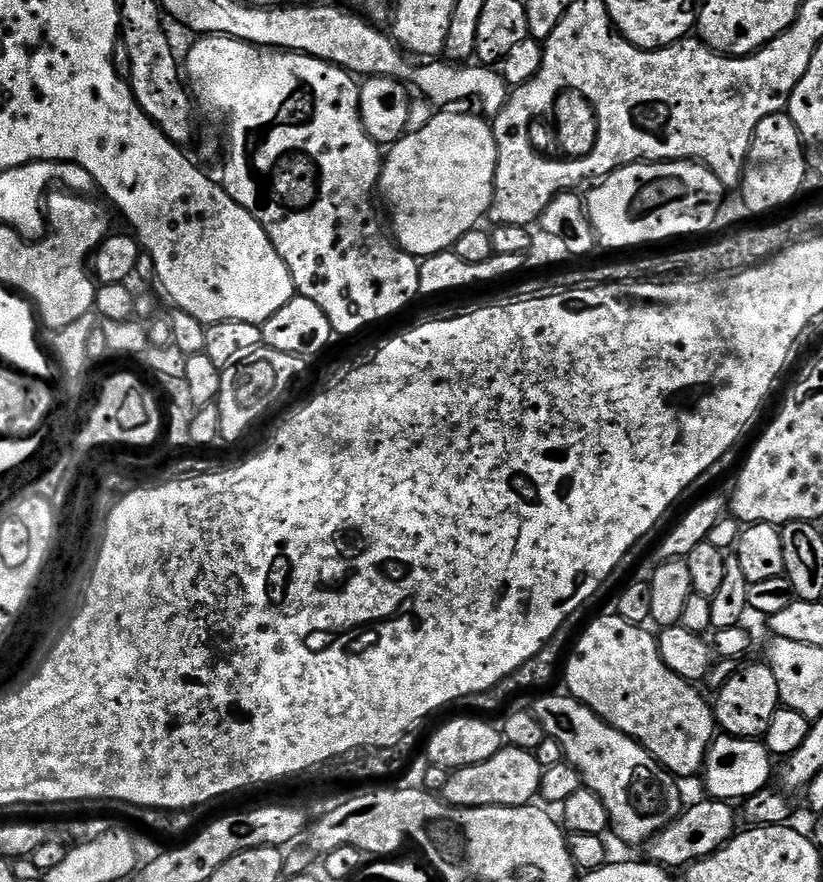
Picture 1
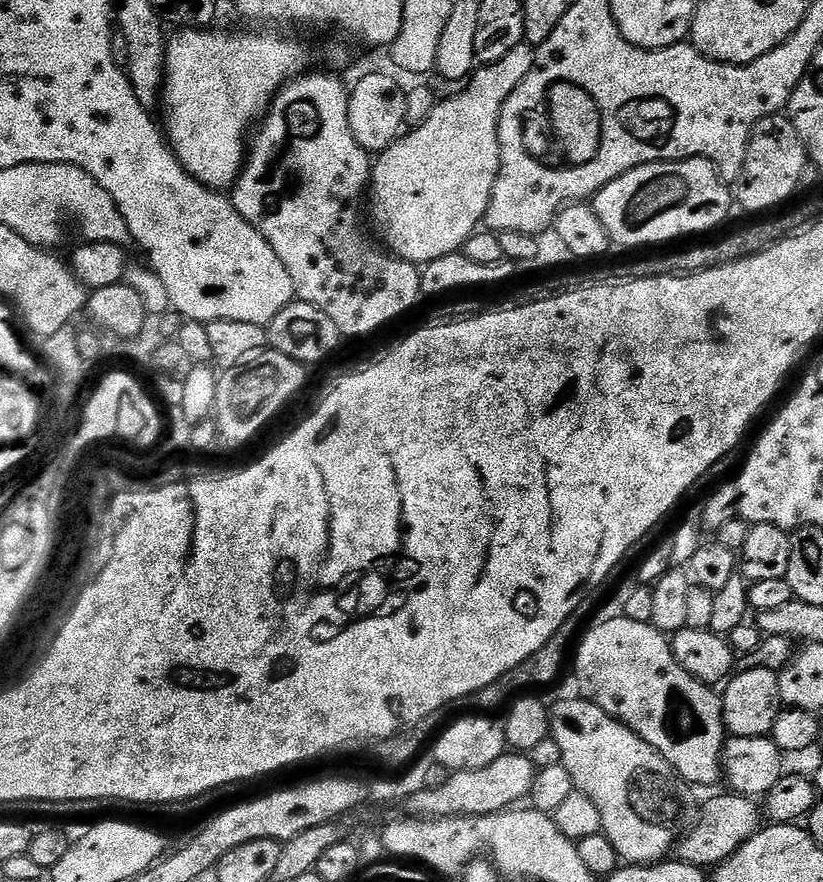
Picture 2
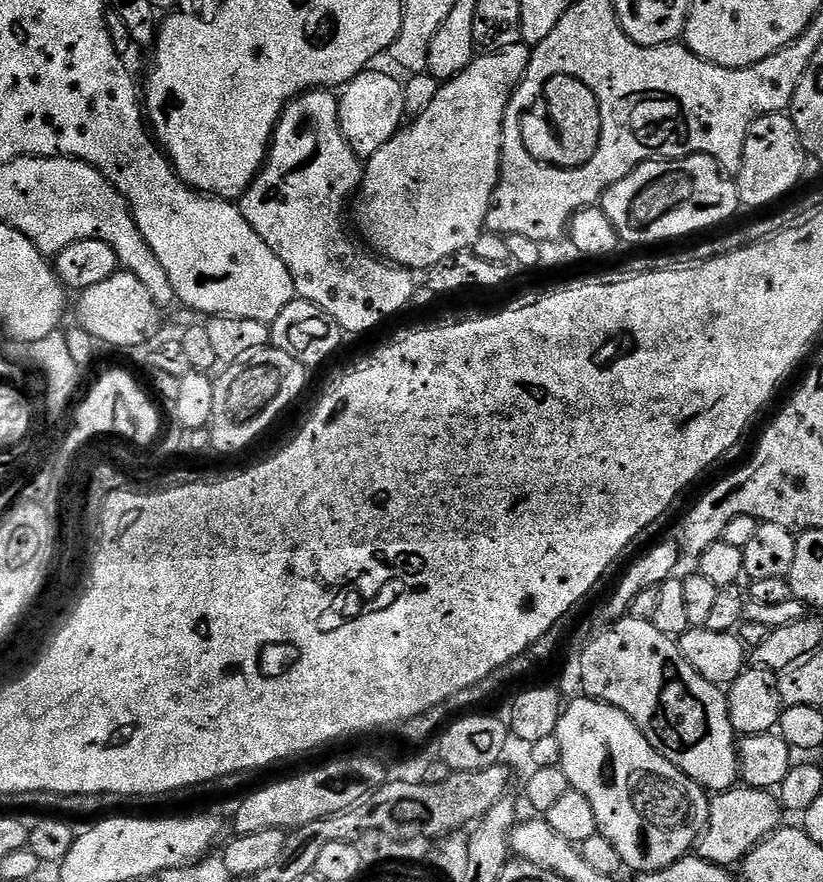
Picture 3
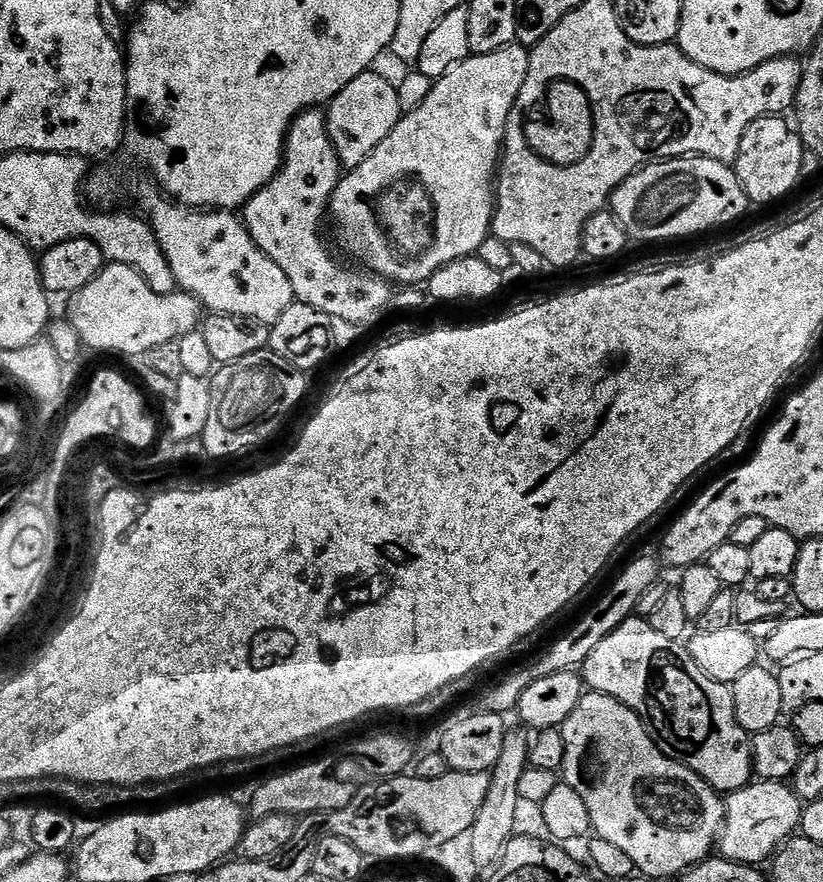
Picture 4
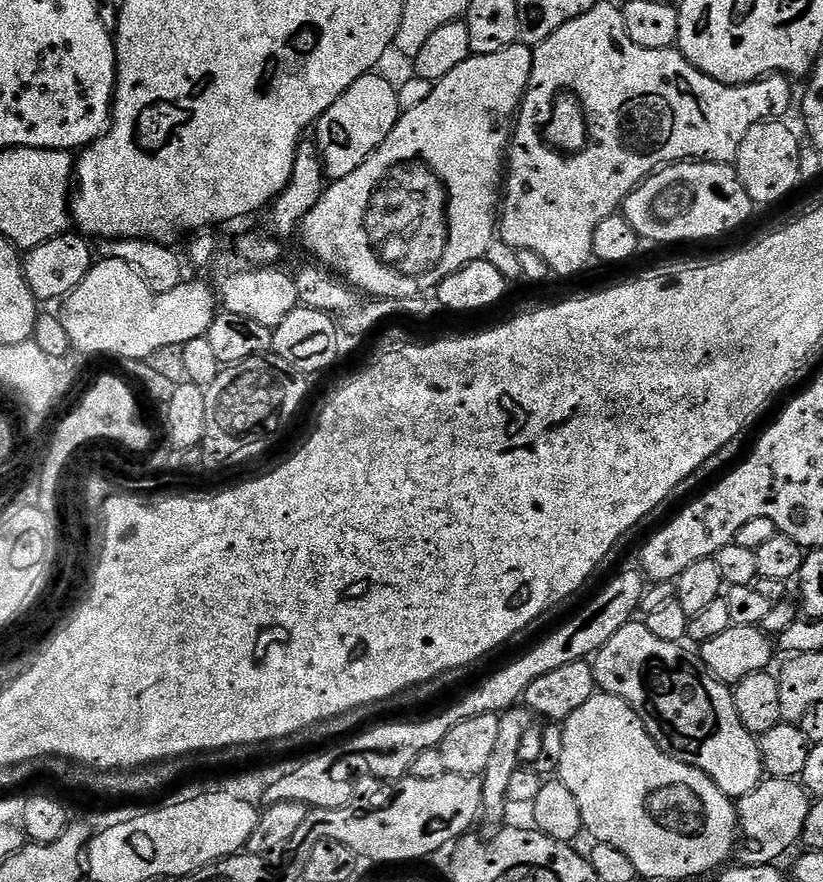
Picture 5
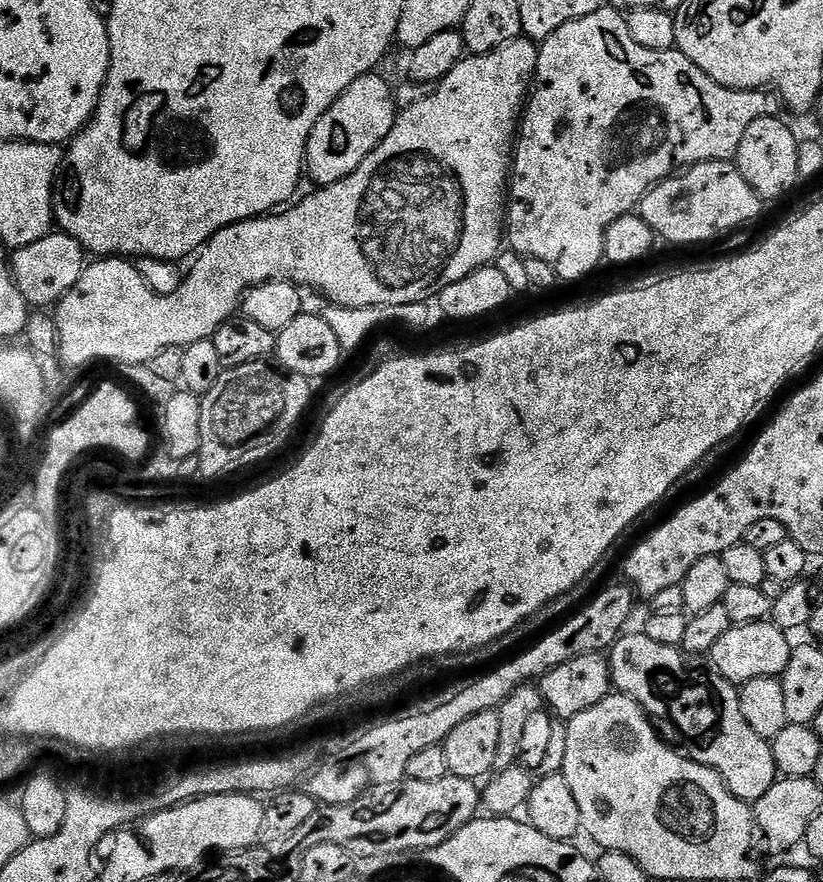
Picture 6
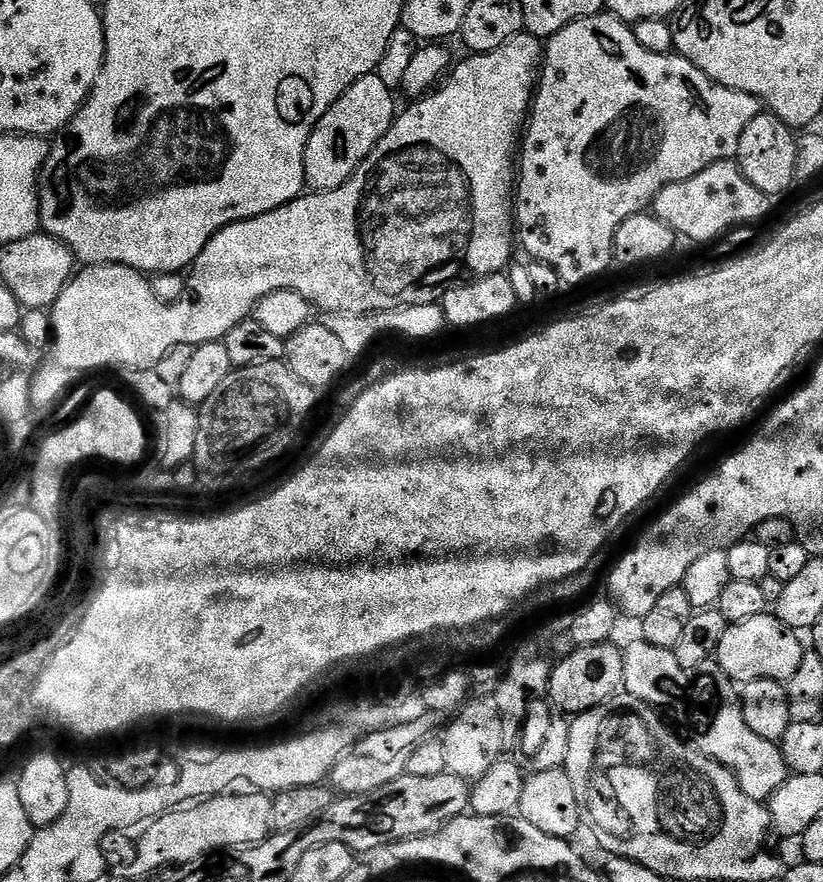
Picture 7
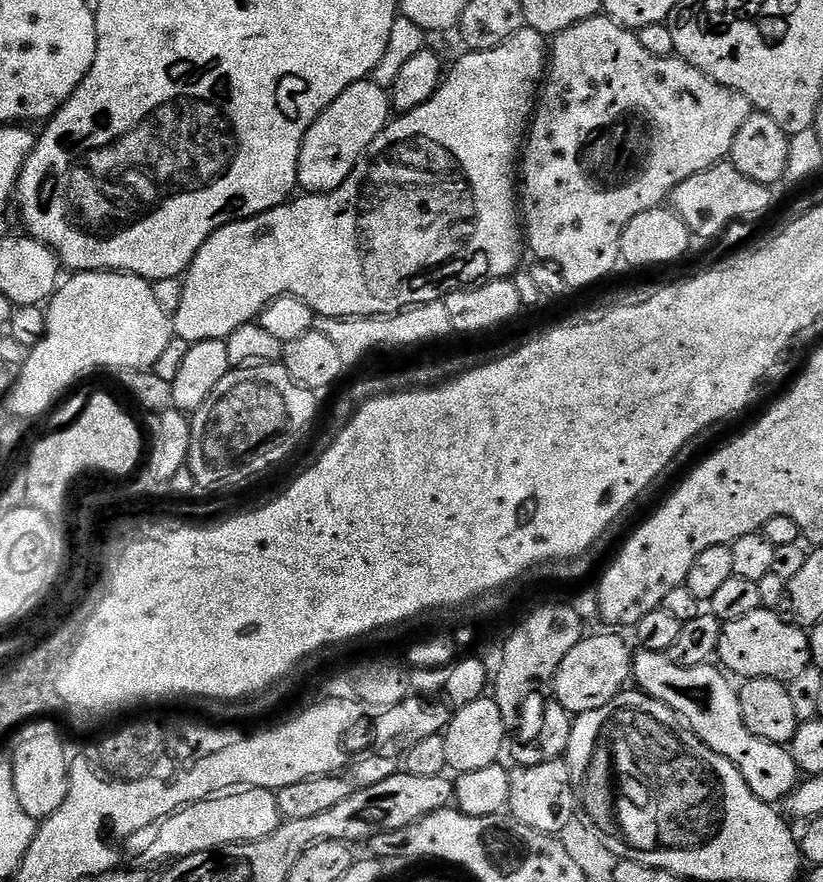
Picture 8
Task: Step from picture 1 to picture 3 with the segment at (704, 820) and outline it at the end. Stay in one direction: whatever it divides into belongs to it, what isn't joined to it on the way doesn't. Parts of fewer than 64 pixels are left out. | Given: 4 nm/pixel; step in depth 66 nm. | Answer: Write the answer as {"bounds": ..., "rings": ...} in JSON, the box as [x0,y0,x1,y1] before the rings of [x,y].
{"bounds":[698,786,781,866],"rings":[[[737,786],[729,792],[713,795],[711,801],[712,820],[698,845],[698,855],[703,860],[725,866],[739,865],[753,848],[764,843],[777,828],[781,827],[780,801],[771,791],[763,788]]]}

